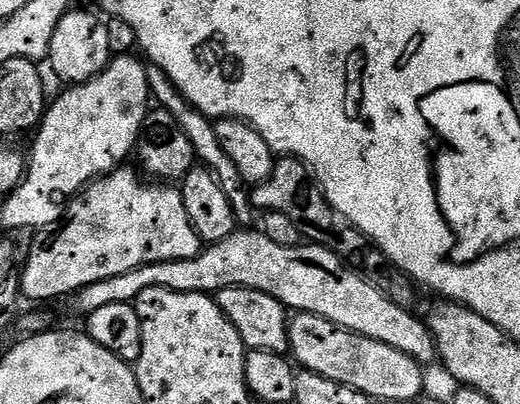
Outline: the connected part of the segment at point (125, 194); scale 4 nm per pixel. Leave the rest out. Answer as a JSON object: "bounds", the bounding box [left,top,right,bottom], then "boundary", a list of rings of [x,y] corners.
{"bounds":[19,169,203,302],"boundary":[[[125,169],[112,170],[102,178],[90,182],[69,203],[65,217],[56,226],[41,228],[34,233],[37,235],[29,246],[29,263],[26,264],[25,271],[20,271],[19,274],[21,292],[26,299],[49,302],[52,298],[63,297],[64,294],[73,296],[85,286],[107,280],[111,276],[119,276],[123,272],[137,270],[152,262],[183,260],[201,253],[203,243],[187,216],[180,189],[173,184],[154,184],[149,180],[141,182],[142,175],[136,169]]]}

